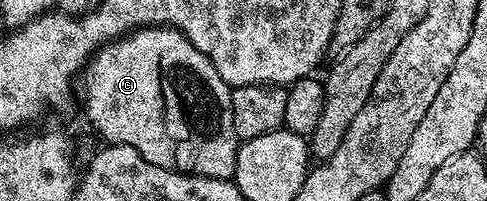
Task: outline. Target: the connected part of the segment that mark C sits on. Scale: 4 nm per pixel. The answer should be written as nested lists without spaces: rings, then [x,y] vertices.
[[[169,27],[135,29],[133,33],[128,33],[125,37],[107,41],[87,61],[86,68],[80,74],[80,97],[82,93],[82,101],[86,104],[86,117],[90,120],[91,127],[103,137],[103,142],[111,145],[136,147],[136,151],[140,151],[140,155],[144,155],[144,159],[148,159],[148,163],[152,163],[156,167],[175,169],[178,173],[192,173],[195,177],[211,177],[221,181],[229,181],[233,178],[236,171],[236,155],[238,154],[238,146],[240,144],[232,123],[230,90],[231,86],[227,85],[224,79],[220,79],[216,67],[212,67],[210,58],[205,57],[179,29]]]

